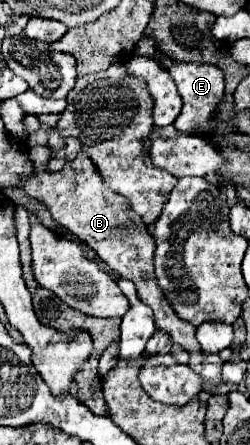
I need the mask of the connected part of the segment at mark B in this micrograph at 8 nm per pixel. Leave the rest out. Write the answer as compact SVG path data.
M43 114L38 116L38 119L42 121L43 128L30 135L26 141L28 158L34 167L32 177L28 177L26 185L24 185L26 195L42 201L48 207L48 211L52 213L52 217L62 227L66 227L78 239L82 239L88 247L92 247L98 253L98 257L110 269L114 269L120 277L134 281L140 301L146 303L154 311L156 327L160 331L164 331L166 335L170 335L172 345L178 345L184 351L192 351L188 365L194 373L198 373L204 379L206 391L212 391L216 395L232 391L234 387L226 385L220 377L222 359L218 355L202 355L200 351L194 351L194 349L200 349L198 339L196 339L196 327L176 315L176 311L170 307L168 299L164 297L162 289L158 287L156 275L154 275L156 243L154 243L154 237L148 233L146 225L140 221L140 217L136 217L136 213L132 213L132 209L128 209L128 201L124 201L124 197L120 197L118 193L112 193L112 189L104 189L104 183L100 181L100 173L96 173L96 167L92 165L92 161L88 161L88 157L84 157L84 153L79 153L82 144L78 138L67 137L64 139L66 159L71 161L67 161L64 167L56 173L49 171L46 166L49 159L46 130L47 127L56 125L60 114Z

